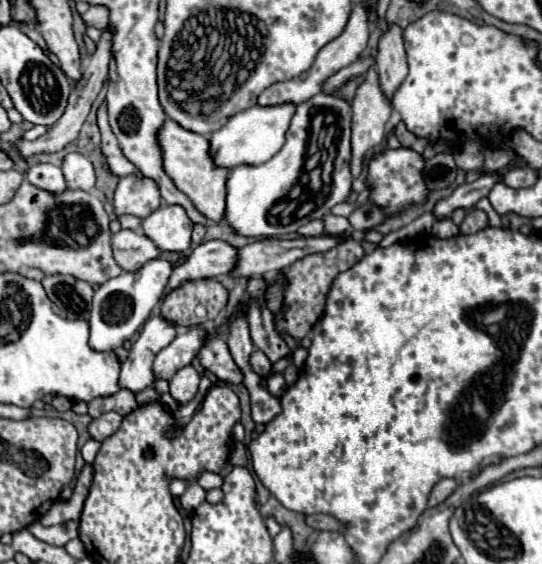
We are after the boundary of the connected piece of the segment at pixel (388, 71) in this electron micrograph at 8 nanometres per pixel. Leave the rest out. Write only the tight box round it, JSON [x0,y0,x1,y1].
[375,23,407,99]

